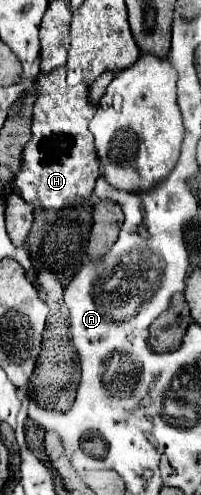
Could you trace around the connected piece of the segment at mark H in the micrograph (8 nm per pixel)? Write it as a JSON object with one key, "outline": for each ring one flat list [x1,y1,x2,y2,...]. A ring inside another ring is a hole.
{"outline":[[66,67,36,77,36,101,30,127,32,139,22,151,16,189,26,201,42,209,62,209,94,191,94,183,100,175,100,159,94,149,94,137,88,129,88,123,96,113,96,105,88,101,88,93,86,83,76,87,66,83]]}

